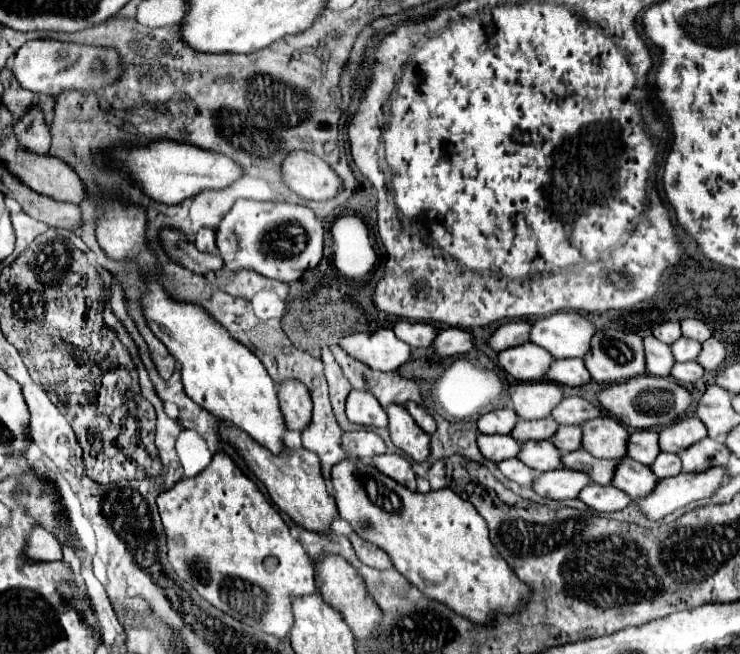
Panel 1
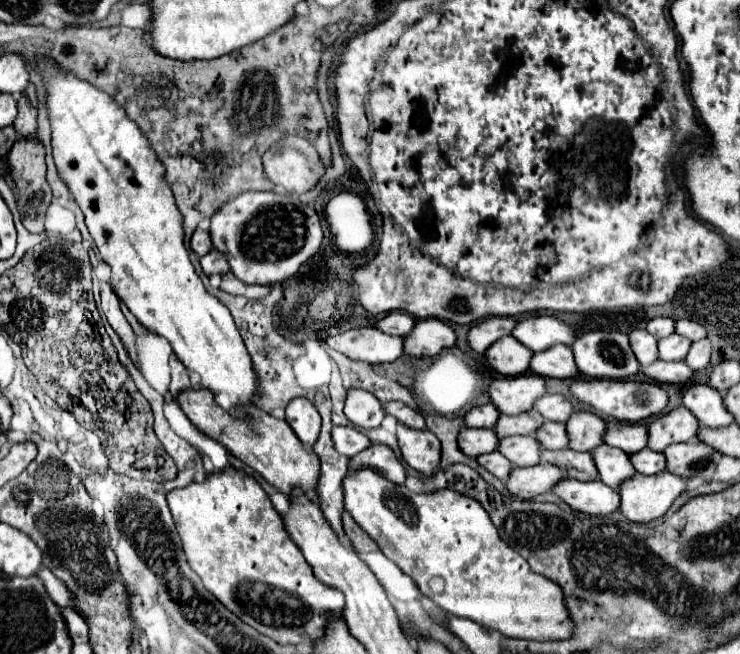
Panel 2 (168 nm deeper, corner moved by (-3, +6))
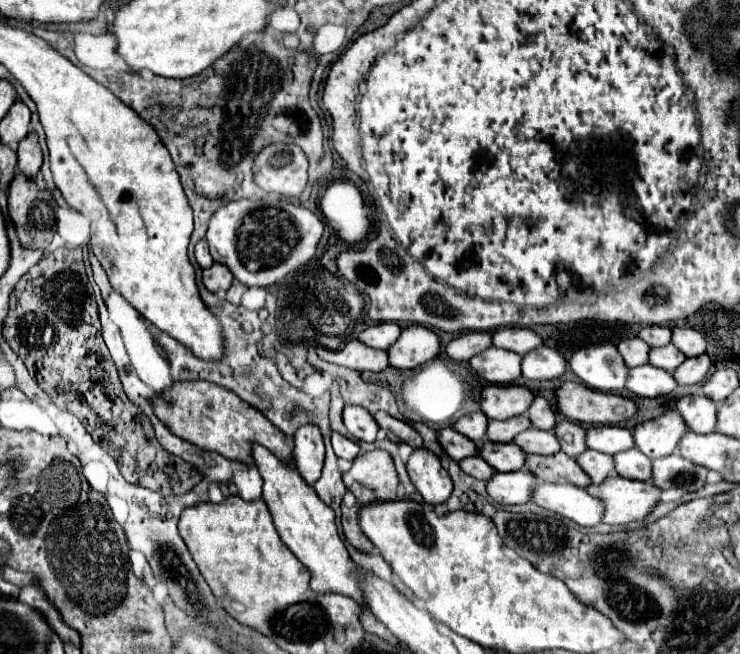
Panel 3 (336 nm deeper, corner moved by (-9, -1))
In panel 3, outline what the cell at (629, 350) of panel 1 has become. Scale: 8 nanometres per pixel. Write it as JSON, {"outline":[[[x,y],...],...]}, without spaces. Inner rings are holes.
{"outline":[[[613,343],[579,349],[569,359],[569,367],[585,385],[597,391],[621,391],[629,375],[629,367],[625,367]]]}

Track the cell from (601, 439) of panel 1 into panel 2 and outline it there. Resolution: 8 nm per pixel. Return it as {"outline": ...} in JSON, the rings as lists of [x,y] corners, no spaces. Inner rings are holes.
{"outline":[[[573,412],[573,416],[569,416],[565,424],[569,448],[579,452],[591,452],[591,448],[603,444],[603,426],[605,422],[593,412]]]}

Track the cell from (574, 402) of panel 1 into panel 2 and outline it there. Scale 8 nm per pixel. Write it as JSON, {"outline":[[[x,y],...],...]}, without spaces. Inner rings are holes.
{"outline":[[[543,394],[539,400],[535,400],[535,410],[545,420],[553,420],[553,422],[567,422],[567,416],[575,412],[571,402],[561,394]]]}

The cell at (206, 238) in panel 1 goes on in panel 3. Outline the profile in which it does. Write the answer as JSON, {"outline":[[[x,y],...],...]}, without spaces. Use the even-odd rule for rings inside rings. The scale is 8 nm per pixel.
{"outline":[[[201,239],[201,241],[195,245],[195,259],[197,259],[197,263],[199,263],[203,269],[207,269],[207,267],[213,265],[213,257],[209,255],[209,247],[207,247],[205,239]]]}

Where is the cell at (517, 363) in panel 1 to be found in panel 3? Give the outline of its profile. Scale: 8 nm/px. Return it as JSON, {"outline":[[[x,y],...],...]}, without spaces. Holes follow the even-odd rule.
{"outline":[[[489,347],[469,363],[471,369],[489,383],[513,383],[521,377],[521,355],[499,347]]]}

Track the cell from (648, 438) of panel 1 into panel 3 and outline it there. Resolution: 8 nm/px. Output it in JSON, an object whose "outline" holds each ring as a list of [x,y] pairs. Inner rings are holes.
{"outline":[[[599,425],[587,429],[587,447],[599,453],[615,455],[633,449],[635,443],[633,443],[633,433],[629,429],[617,425]]]}

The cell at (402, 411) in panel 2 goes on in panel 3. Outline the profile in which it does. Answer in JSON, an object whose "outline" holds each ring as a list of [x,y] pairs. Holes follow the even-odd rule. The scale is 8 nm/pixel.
{"outline":[[[375,413],[375,421],[379,423],[381,429],[387,431],[389,439],[393,441],[401,441],[401,443],[409,443],[411,447],[421,447],[421,435],[417,435],[417,431],[413,431],[413,427],[401,419],[395,419],[391,415],[385,413]]]}

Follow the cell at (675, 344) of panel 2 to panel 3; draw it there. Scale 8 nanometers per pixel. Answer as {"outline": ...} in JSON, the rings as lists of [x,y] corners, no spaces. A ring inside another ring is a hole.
{"outline":[[[673,345],[657,347],[657,349],[651,349],[649,353],[649,363],[665,371],[675,371],[683,361],[685,361],[685,355],[681,355],[681,351],[677,351],[677,347]]]}

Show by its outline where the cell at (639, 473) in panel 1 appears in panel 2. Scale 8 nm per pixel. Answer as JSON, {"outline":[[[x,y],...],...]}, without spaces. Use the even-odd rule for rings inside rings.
{"outline":[[[601,444],[599,448],[595,448],[591,452],[591,456],[595,460],[599,480],[613,490],[617,490],[619,484],[623,480],[627,480],[627,476],[635,474],[635,468],[631,468],[629,456],[619,448],[611,448],[607,444]]]}

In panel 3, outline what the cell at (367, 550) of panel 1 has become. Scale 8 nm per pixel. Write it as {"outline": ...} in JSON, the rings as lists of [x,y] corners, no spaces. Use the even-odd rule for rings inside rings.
{"outline":[[[343,505],[341,525],[343,525],[345,539],[347,539],[355,549],[365,551],[365,553],[373,553],[373,543],[365,537],[365,533],[363,533],[361,527],[359,527],[359,505],[355,505],[355,507],[351,507],[351,509]]]}

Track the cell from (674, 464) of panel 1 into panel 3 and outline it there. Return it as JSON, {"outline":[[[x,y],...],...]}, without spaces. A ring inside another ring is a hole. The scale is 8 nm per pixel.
{"outline":[[[637,449],[621,451],[621,453],[613,455],[613,459],[615,459],[617,475],[627,477],[627,479],[639,479],[639,481],[653,479],[651,459],[645,459],[645,455],[641,455],[641,451],[637,451]]]}

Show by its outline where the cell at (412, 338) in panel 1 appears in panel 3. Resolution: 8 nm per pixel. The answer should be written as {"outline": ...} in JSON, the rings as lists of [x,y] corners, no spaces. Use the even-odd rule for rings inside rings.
{"outline":[[[379,323],[379,325],[373,325],[369,329],[365,329],[359,339],[369,345],[369,347],[375,347],[375,349],[389,349],[391,343],[395,343],[401,335],[403,327],[397,325],[397,323]]]}

